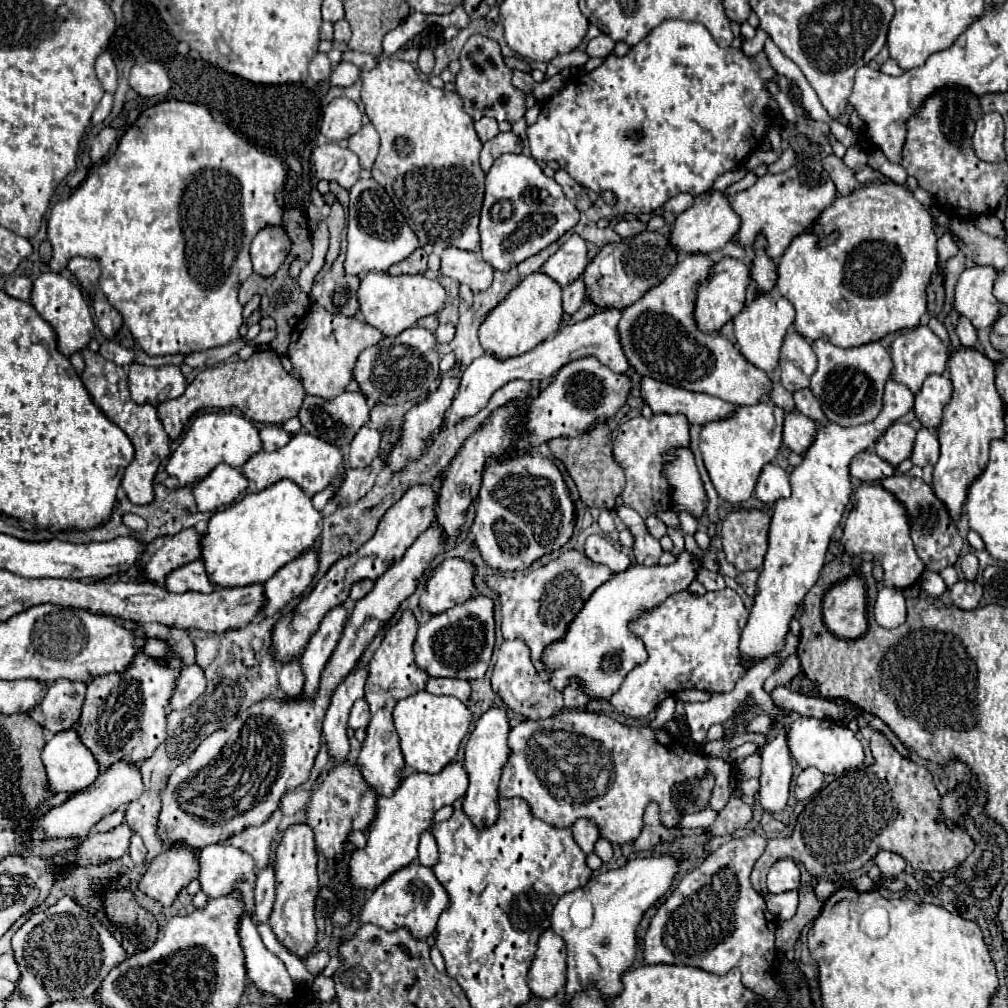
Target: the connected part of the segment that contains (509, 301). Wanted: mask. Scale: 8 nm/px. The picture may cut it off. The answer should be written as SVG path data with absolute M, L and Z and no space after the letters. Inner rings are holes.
M537 271L525 277L483 321L479 329L481 345L487 353L497 355L499 359L507 359L513 355L521 355L533 349L537 343L545 341L549 335L559 331L563 319L561 307L561 285L553 281L549 275Z

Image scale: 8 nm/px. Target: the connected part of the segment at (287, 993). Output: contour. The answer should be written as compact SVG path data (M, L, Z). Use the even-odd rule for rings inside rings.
M245 913L237 927L241 947L245 953L245 969L249 981L261 991L277 997L277 1005L289 1007L297 997L297 987L289 977L285 965L261 941L251 917Z

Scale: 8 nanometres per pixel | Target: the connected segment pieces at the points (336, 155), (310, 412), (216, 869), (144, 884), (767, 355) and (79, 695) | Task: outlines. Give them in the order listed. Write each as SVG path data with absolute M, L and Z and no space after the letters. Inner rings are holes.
M335 141L317 145L313 149L311 161L317 179L337 181L345 189L351 189L359 179L359 157Z
M341 393L335 399L321 399L321 397L307 395L299 413L297 413L297 419L301 421L303 429L309 435L315 435L327 443L337 445L337 447L347 447L353 441L355 433L365 423L369 423L369 405L361 393Z
M215 843L209 847L203 847L199 851L199 883L201 889L209 895L209 897L223 897L223 895L231 895L231 893L239 893L243 907L249 915L253 915L253 891L255 891L255 861L253 857L243 851L237 849L233 845L223 845L223 843Z
M175 845L163 849L141 877L139 889L163 905L171 905L177 893L197 877L197 849Z
M771 293L755 297L755 301L751 301L733 319L735 337L737 337L737 345L739 345L741 355L749 363L753 363L757 369L771 373L779 363L779 349L781 349L783 337L785 337L787 329L791 327L793 319L795 319L795 309L785 297L771 297Z
M57 679L55 685L49 687L45 699L41 701L41 709L45 715L43 727L51 733L59 733L73 727L81 715L85 689L87 689L87 683Z

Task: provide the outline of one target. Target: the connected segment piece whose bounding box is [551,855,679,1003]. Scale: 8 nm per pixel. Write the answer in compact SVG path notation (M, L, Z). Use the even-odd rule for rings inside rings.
M673 855L637 857L627 861L619 869L609 869L589 879L585 887L565 893L559 899L551 915L551 927L567 945L565 1001L571 1001L579 991L595 987L605 1003L613 1003L613 999L623 991L621 975L633 965L635 959L635 929L643 913L669 891L677 873L679 861ZM575 899L589 899L593 903L595 917L593 923L585 929L575 927L569 919L569 907Z

